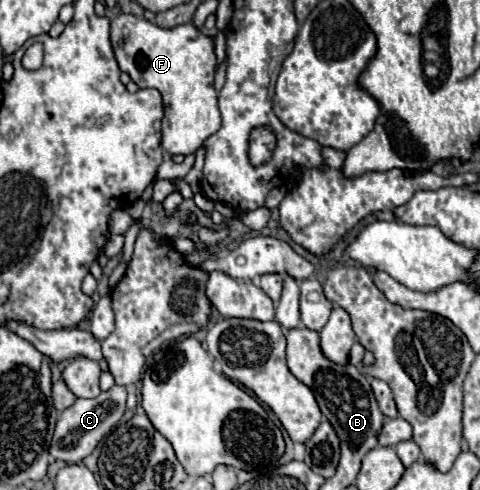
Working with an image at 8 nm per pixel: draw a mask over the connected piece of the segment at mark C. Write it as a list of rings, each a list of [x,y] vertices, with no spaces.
[[[112,386],[110,390],[100,392],[96,398],[76,398],[76,402],[70,408],[66,408],[56,422],[50,454],[66,464],[78,464],[82,458],[94,452],[98,442],[112,430],[112,426],[120,422],[124,412],[126,412],[126,388],[120,386]]]

